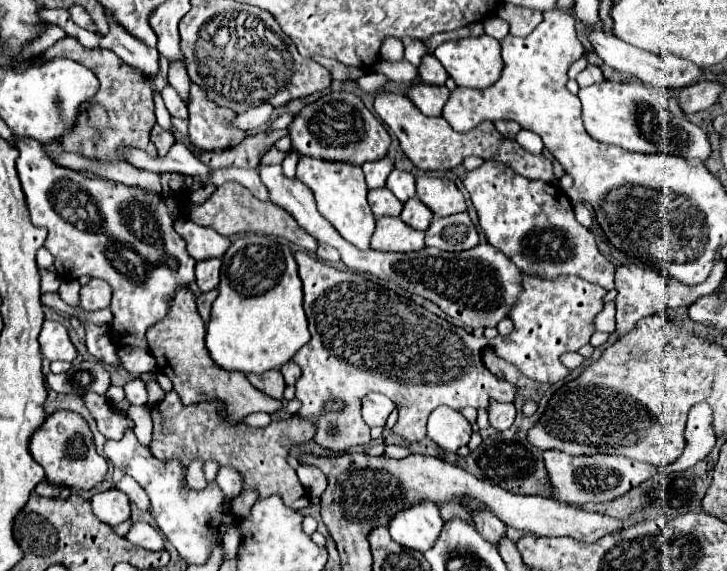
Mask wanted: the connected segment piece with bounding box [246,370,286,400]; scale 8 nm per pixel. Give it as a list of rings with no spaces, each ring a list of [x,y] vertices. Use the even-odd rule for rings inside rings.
[[[270,370],[270,372],[262,374],[262,376],[258,376],[258,374],[248,374],[246,378],[248,378],[250,384],[252,384],[254,388],[258,388],[260,392],[264,392],[264,394],[276,398],[276,400],[282,400],[282,394],[284,394],[284,386],[286,386],[286,384],[284,384],[284,378],[282,378],[282,374],[280,374],[278,370]]]

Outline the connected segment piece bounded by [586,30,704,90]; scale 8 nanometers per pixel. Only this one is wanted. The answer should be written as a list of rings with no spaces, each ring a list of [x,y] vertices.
[[[588,30],[588,40],[592,42],[592,48],[594,52],[608,64],[612,66],[614,70],[618,72],[626,72],[626,74],[632,74],[636,76],[642,84],[646,86],[654,86],[654,88],[662,88],[662,90],[680,90],[688,84],[692,84],[694,80],[696,82],[704,79],[698,66],[694,66],[690,60],[682,60],[678,56],[672,56],[672,54],[666,54],[664,58],[662,56],[656,56],[656,54],[650,54],[646,50],[638,50],[636,46],[630,46],[628,42],[622,42],[620,38],[612,36],[612,34],[606,34],[602,30]]]

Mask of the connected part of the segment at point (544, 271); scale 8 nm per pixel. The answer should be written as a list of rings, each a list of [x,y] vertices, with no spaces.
[[[492,160],[466,172],[462,184],[478,210],[486,240],[504,252],[524,274],[546,280],[580,276],[606,290],[614,288],[616,266],[598,250],[594,234],[574,218],[572,202],[556,184],[524,178],[510,166]]]

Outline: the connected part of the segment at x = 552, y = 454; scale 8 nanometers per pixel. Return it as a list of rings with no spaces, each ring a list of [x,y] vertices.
[[[546,450],[544,462],[550,474],[550,482],[554,486],[556,498],[568,504],[588,504],[588,502],[610,502],[622,494],[626,494],[630,488],[638,486],[640,482],[648,480],[650,476],[656,476],[660,472],[658,466],[622,458],[622,456],[570,456],[560,450]]]

